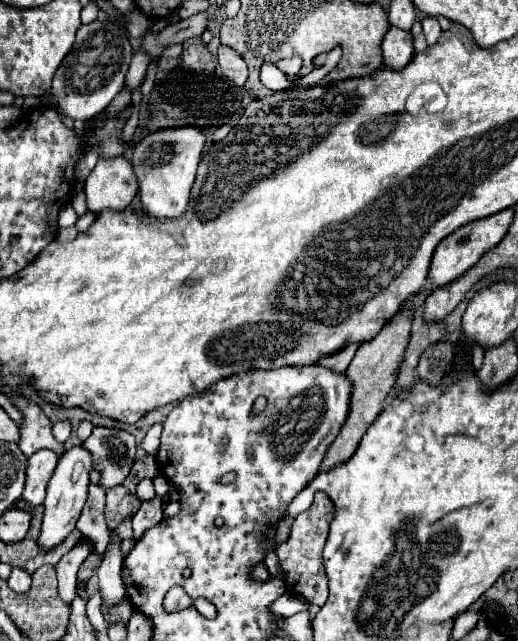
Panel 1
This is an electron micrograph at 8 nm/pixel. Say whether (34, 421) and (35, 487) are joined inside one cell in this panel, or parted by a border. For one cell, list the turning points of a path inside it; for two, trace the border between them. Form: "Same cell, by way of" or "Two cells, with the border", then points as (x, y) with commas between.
Two cells, with the border (28, 458), (31, 457), (31, 455), (37, 453), (37, 451), (43, 449), (52, 451), (58, 458)

